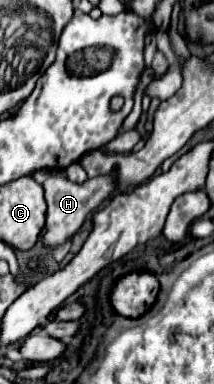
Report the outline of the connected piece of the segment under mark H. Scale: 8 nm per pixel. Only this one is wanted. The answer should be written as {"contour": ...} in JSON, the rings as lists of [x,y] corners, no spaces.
{"contour":[[[50,176],[42,186],[44,186],[46,202],[48,202],[46,226],[44,226],[42,242],[48,248],[56,248],[56,246],[62,246],[62,244],[66,244],[68,240],[74,238],[74,234],[82,228],[82,224],[86,222],[86,218],[96,208],[100,208],[100,204],[114,192],[116,182],[114,182],[114,176],[98,176],[98,178],[86,180],[84,184],[72,184],[68,178]]]}

